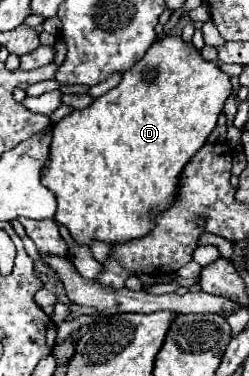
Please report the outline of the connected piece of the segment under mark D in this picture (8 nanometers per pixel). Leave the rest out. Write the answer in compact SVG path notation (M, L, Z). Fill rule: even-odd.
M181 36L159 38L113 90L95 98L85 110L73 110L53 124L49 160L41 172L41 184L57 198L55 220L67 226L81 244L89 244L95 238L117 244L145 236L153 228L149 210L167 208L173 202L183 166L207 142L229 94L229 76L217 62L203 60L199 50Z

